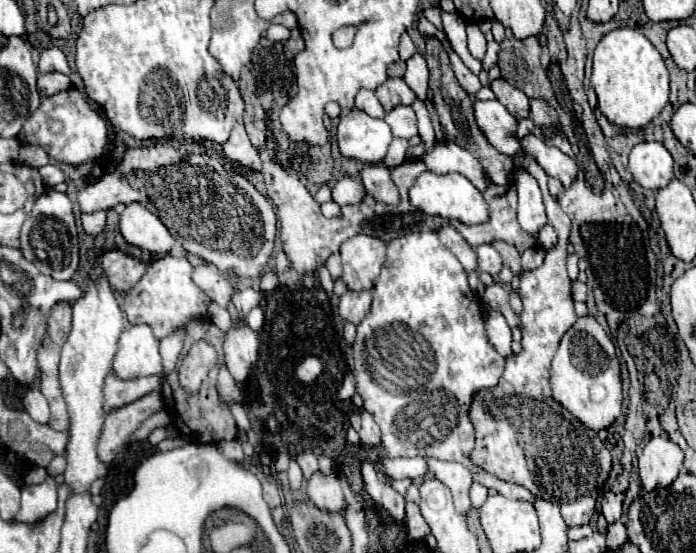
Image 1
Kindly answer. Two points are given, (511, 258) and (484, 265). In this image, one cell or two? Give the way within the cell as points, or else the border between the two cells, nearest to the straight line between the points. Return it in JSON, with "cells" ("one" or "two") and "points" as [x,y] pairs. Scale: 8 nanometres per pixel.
{"cells":"two","points":[[492,244],[492,246],[499,252],[499,255],[502,257],[504,266]]}

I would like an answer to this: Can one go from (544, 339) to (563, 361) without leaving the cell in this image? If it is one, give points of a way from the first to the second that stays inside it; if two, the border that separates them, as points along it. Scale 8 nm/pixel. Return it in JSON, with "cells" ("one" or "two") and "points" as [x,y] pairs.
{"cells":"two","points":[[578,317],[575,324],[563,335],[556,355],[552,360],[550,378],[552,396],[571,415],[579,419],[581,423],[597,432]]}

